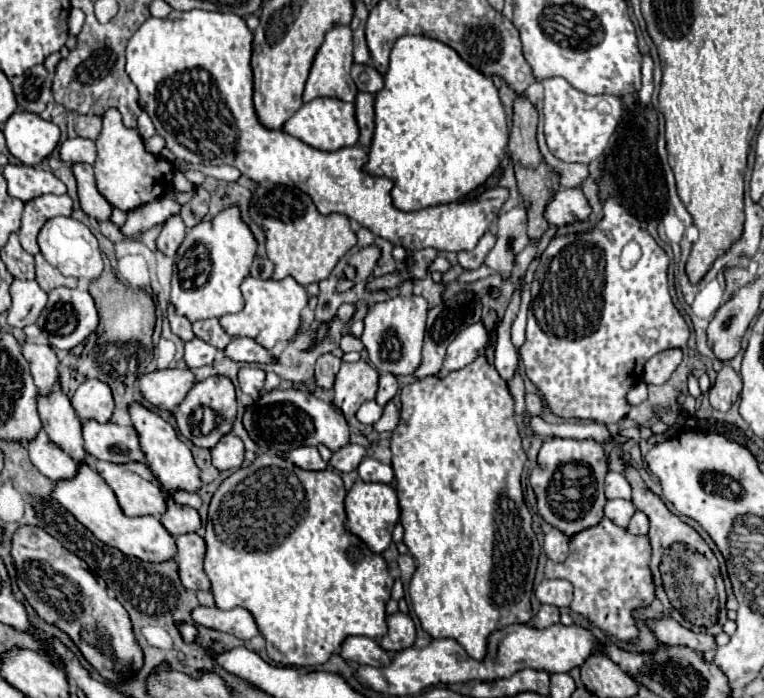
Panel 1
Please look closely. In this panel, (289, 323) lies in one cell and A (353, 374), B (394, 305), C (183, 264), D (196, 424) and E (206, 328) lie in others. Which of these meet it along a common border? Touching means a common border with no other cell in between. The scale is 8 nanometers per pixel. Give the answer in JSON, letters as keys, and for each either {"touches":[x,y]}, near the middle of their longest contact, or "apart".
{"A":"apart","B":"apart","C":{"touches":[242,297]},"D":"apart","E":{"touches":[224,329]}}

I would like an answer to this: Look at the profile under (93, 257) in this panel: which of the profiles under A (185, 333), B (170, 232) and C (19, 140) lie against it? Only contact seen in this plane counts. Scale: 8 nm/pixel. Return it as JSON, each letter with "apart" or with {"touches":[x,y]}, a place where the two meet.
{"A":"apart","B":"apart","C":"apart"}

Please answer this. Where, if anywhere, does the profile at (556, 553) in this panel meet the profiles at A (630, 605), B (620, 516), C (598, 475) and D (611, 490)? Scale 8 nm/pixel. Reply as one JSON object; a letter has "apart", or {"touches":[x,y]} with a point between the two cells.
{"A":{"touches":[566,556]},"B":"apart","C":{"touches":[562,531]},"D":"apart"}

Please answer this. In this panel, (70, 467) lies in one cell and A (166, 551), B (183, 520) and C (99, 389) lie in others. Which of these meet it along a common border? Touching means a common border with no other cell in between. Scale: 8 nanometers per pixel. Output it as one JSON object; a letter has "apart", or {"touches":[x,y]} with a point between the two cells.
{"A":{"touches":[69,479]},"B":"apart","C":"apart"}

